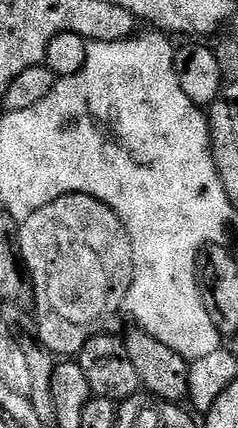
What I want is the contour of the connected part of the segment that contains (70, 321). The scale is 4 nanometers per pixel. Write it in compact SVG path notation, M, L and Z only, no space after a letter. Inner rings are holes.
M63 195L62 197L58 197L58 201L54 201L50 205L42 205L42 209L38 209L34 213L30 213L30 217L26 217L18 227L18 254L24 264L24 270L32 284L32 293L34 296L34 316L35 316L35 326L34 331L40 334L40 341L38 337L38 343L41 343L42 346L45 347L48 351L53 351L54 354L60 355L56 357L76 357L79 356L80 350L82 349L82 345L86 345L86 341L92 335L101 334L104 322L107 321L108 318L111 317L112 314L115 313L116 310L121 310L124 307L124 298L128 295L128 290L130 289L130 285L132 284L132 274L134 273L134 257L132 256L132 242L130 241L130 237L128 236L128 230L124 228L122 221L119 219L114 212L112 212L106 204L102 201L98 201L94 197L90 197L89 195Z

